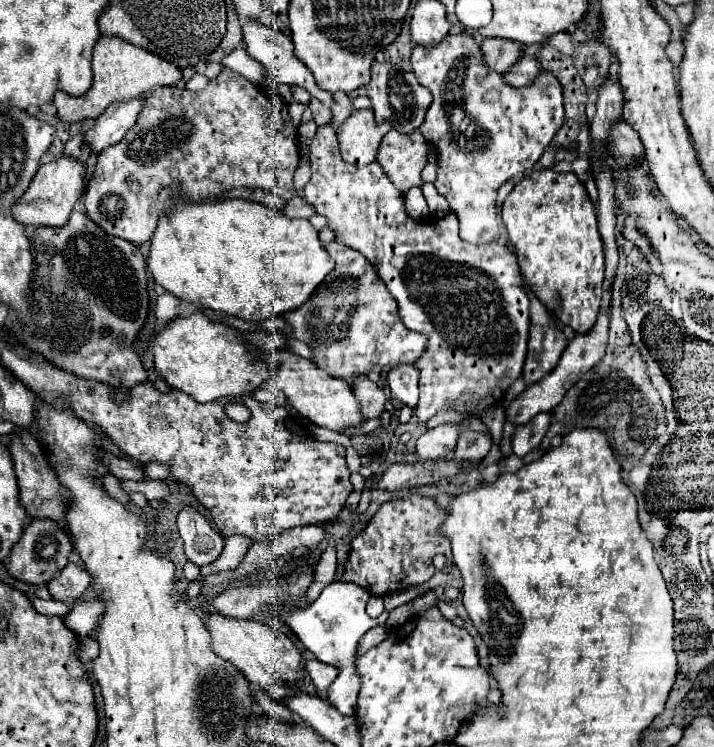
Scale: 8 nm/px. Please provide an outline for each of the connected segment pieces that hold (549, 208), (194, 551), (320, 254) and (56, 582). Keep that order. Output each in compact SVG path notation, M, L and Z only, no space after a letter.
M553 169L531 171L507 195L501 215L509 233L509 243L517 255L521 275L525 277L525 283L535 293L535 297L547 307L547 311L551 311L563 325L571 327L575 333L587 333L589 329L593 329L603 295L605 259L593 203L589 201L589 195L577 175L559 175Z
M185 507L179 513L177 527L185 545L185 555L197 567L211 565L221 555L225 539L213 531L213 527L199 511Z
M245 199L187 205L183 201L175 203L171 211L161 215L151 237L151 253L147 259L147 269L155 283L171 295L203 309L221 311L253 323L301 307L333 267L335 263L321 245L317 229L307 219L289 219L283 213Z
M69 563L59 575L55 575L49 581L47 589L53 599L69 603L69 607L71 607L89 589L89 585L91 585L89 573L81 565Z

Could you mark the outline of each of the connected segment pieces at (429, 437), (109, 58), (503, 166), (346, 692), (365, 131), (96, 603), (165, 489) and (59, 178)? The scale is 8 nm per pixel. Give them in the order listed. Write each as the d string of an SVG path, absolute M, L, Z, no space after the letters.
M441 425L425 431L415 447L415 453L423 459L443 459L457 445L457 425Z
M101 37L93 51L93 85L83 97L69 97L65 93L57 93L53 105L57 107L57 115L61 121L75 123L83 119L97 119L111 103L137 99L159 85L177 85L181 81L181 69L173 63L165 63L161 57L135 47L119 37Z
M449 33L435 47L413 47L411 53L413 73L417 81L433 93L433 105L427 111L421 133L437 149L437 191L449 201L449 209L459 219L459 235L473 245L491 243L499 237L497 223L497 189L519 173L533 169L545 147L551 143L563 125L563 91L555 75L541 73L527 87L507 87L503 77L483 63L477 41L467 33Z
M333 581L323 589L317 601L313 601L307 607L273 607L273 615L283 621L297 637L299 641L323 663L333 663L339 667L339 677L327 691L327 699L337 711L343 715L353 715L355 713L355 703L359 695L359 675L355 673L355 649L357 641L373 627L377 625L377 619L371 619L365 613L365 605L369 601L369 593L361 589L355 583L343 583L343 581Z
M353 111L337 129L341 157L351 165L369 165L377 159L381 139L391 129L389 123L377 125L373 111Z
M93 597L89 601L75 603L63 621L73 633L77 633L79 637L87 637L95 631L103 611L105 611L105 603L99 597Z
M121 481L121 489L125 493L139 491L151 501L151 499L161 499L161 497L169 495L173 485L167 485L163 481Z
M65 155L41 165L37 169L37 175L33 177L29 189L25 191L25 195L21 195L17 199L17 203L11 207L17 223L21 223L25 227L29 227L29 225L33 225L33 227L49 227L49 225L61 227L61 225L65 225L75 203L85 193L83 173L85 173L85 165L71 157L65 157Z

